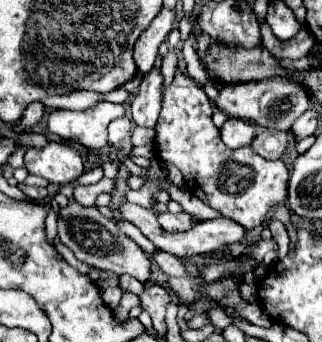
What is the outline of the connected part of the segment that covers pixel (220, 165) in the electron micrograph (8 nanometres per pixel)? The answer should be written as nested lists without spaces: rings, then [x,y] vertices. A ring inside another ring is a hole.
[[[181,68],[175,70],[173,82],[165,88],[163,92],[163,108],[159,114],[159,120],[155,124],[155,156],[163,164],[173,164],[177,166],[187,182],[187,188],[191,194],[195,194],[199,200],[203,200],[207,206],[219,210],[219,212],[263,212],[263,220],[267,218],[269,208],[275,202],[285,202],[287,198],[287,180],[289,180],[289,170],[283,160],[269,162],[255,154],[249,146],[247,148],[237,148],[231,150],[223,144],[219,128],[215,128],[213,120],[213,106],[209,98],[205,96],[203,88],[189,80],[181,72]]]

